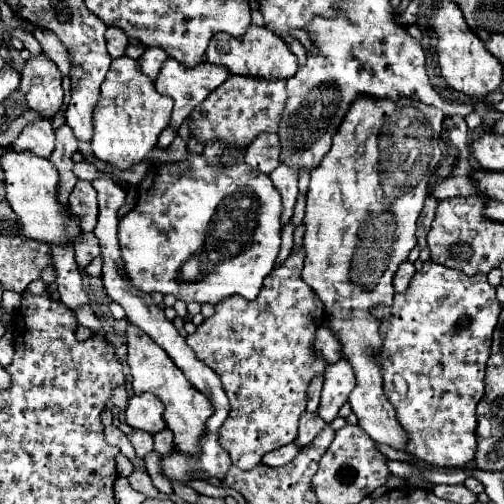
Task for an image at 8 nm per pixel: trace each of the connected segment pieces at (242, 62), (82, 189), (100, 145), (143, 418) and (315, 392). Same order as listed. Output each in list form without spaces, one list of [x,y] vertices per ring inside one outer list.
[[[251,25],[247,33],[241,39],[229,37],[225,33],[217,33],[215,39],[211,39],[205,59],[215,65],[223,65],[233,75],[243,77],[259,77],[259,79],[289,79],[297,73],[297,57],[289,51],[287,43],[283,43],[273,31],[267,27],[255,27]]]
[[[77,181],[75,189],[69,195],[71,215],[79,219],[83,231],[93,231],[97,223],[97,191],[89,181]]]
[[[113,59],[101,87],[99,103],[93,111],[93,157],[115,169],[129,169],[137,163],[143,163],[149,157],[151,149],[157,145],[159,133],[169,125],[171,111],[171,99],[155,91],[153,81],[141,75],[139,63],[135,59]]]
[[[143,393],[143,395],[131,397],[125,415],[127,415],[127,425],[131,425],[135,429],[143,429],[151,435],[165,429],[163,403],[153,393]]]
[[[315,375],[315,379],[309,383],[309,389],[307,389],[307,411],[309,413],[315,413],[319,407],[321,387],[323,387],[323,375]]]

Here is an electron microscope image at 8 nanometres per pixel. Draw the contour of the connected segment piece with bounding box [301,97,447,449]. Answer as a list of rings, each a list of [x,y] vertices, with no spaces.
[[[359,97],[333,135],[331,151],[325,155],[321,165],[311,171],[311,183],[305,201],[305,267],[301,271],[301,277],[323,301],[327,323],[331,325],[335,337],[341,341],[341,357],[345,357],[355,371],[357,385],[349,395],[349,403],[353,413],[359,417],[359,427],[373,441],[385,443],[393,449],[403,449],[403,445],[407,443],[407,435],[403,427],[399,427],[397,417],[393,415],[393,407],[383,393],[381,365],[377,361],[381,347],[381,337],[377,333],[379,319],[371,313],[371,309],[387,307],[393,303],[393,275],[417,245],[415,223],[429,195],[427,183],[443,157],[439,135],[445,117],[447,115],[443,111],[417,101],[391,103],[391,99],[379,101],[371,97]]]

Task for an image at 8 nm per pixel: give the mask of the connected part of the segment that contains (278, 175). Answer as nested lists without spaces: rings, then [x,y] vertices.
[[[281,163],[269,175],[269,179],[275,185],[275,189],[281,193],[281,199],[283,199],[283,229],[285,229],[285,225],[291,221],[293,207],[295,207],[295,201],[297,201],[297,195],[299,195],[299,191],[297,191],[297,177],[295,177],[291,167]]]

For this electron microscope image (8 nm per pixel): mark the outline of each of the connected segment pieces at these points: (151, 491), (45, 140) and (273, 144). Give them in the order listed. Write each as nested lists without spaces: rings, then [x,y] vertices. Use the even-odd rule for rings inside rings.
[[[133,469],[133,473],[131,473],[127,479],[129,479],[129,483],[131,483],[131,487],[133,487],[135,491],[141,491],[141,493],[147,495],[147,497],[157,497],[157,495],[159,495],[159,491],[153,487],[151,477],[147,475],[145,469]]]
[[[39,119],[39,121],[25,125],[19,137],[11,141],[11,147],[15,151],[27,149],[45,159],[53,153],[53,145],[55,145],[55,131],[51,127],[51,121],[47,119]]]
[[[275,133],[259,135],[245,151],[245,163],[259,173],[269,175],[279,165],[279,137]]]

